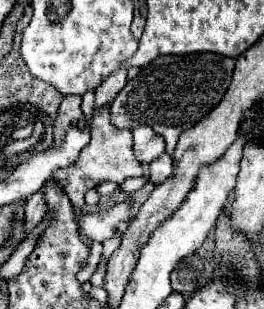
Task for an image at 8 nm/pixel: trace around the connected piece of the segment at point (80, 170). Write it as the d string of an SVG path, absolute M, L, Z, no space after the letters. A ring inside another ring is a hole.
M103 110L103 114L97 114L95 122L91 124L91 142L87 144L87 150L83 150L83 154L79 156L79 162L75 162L75 166L71 166L71 170L63 170L63 174L59 174L57 180L65 184L65 192L71 200L71 204L83 206L85 192L89 188L97 186L99 182L111 180L111 182L123 184L127 178L137 178L137 176L143 176L143 166L133 152L131 132L115 128L109 120L109 110Z

